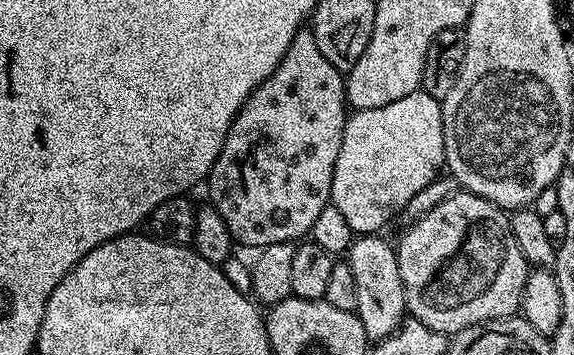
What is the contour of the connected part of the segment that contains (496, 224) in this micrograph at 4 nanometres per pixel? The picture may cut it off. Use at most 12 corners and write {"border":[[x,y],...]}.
{"border":[[456,192],[395,251],[410,317],[454,336],[520,309],[508,215]]}

